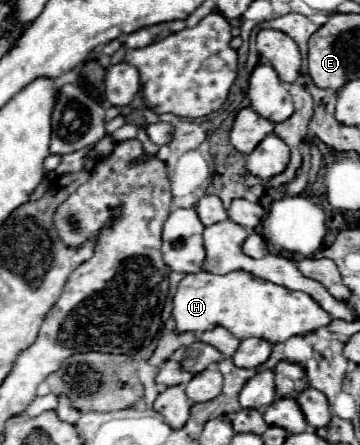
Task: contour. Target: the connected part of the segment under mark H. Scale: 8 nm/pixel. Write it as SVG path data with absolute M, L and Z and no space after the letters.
M197 271L185 275L173 297L173 319L177 331L203 333L221 325L237 339L259 337L269 343L283 343L293 335L309 335L331 323L331 315L309 295L275 285L247 271L231 271L227 275Z

